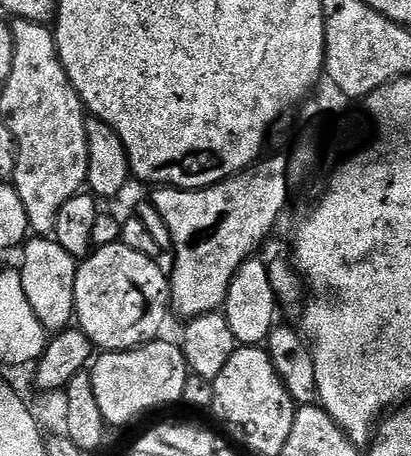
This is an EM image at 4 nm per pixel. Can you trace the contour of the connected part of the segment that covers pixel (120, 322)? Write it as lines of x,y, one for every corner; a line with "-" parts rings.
116,243
113,245
94,248
89,256
84,258
77,266
77,274
74,281
74,309
76,324
81,330
89,336
89,340
94,346
101,351
120,351
122,349
135,349
139,345
145,344
147,341
154,340
158,336
157,333
161,329
161,324
165,321
165,309
167,313
167,273
157,266
158,262
147,255
139,255
139,251
131,251
131,247

